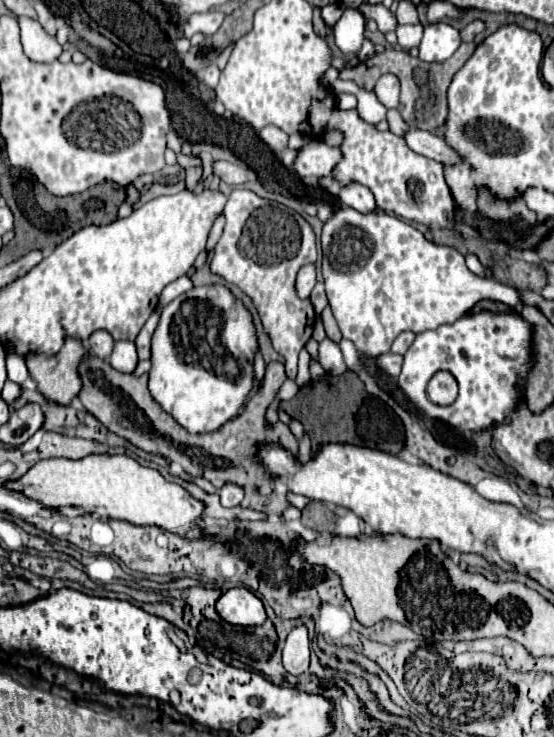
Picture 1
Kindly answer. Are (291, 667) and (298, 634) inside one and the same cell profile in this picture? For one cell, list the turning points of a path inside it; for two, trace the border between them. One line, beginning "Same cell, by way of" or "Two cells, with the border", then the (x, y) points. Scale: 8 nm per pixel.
Same cell, by way of (292, 651)

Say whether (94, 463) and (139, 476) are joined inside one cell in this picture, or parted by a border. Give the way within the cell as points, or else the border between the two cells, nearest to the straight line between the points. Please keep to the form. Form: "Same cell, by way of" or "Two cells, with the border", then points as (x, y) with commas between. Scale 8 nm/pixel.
Same cell, by way of (115, 476)

